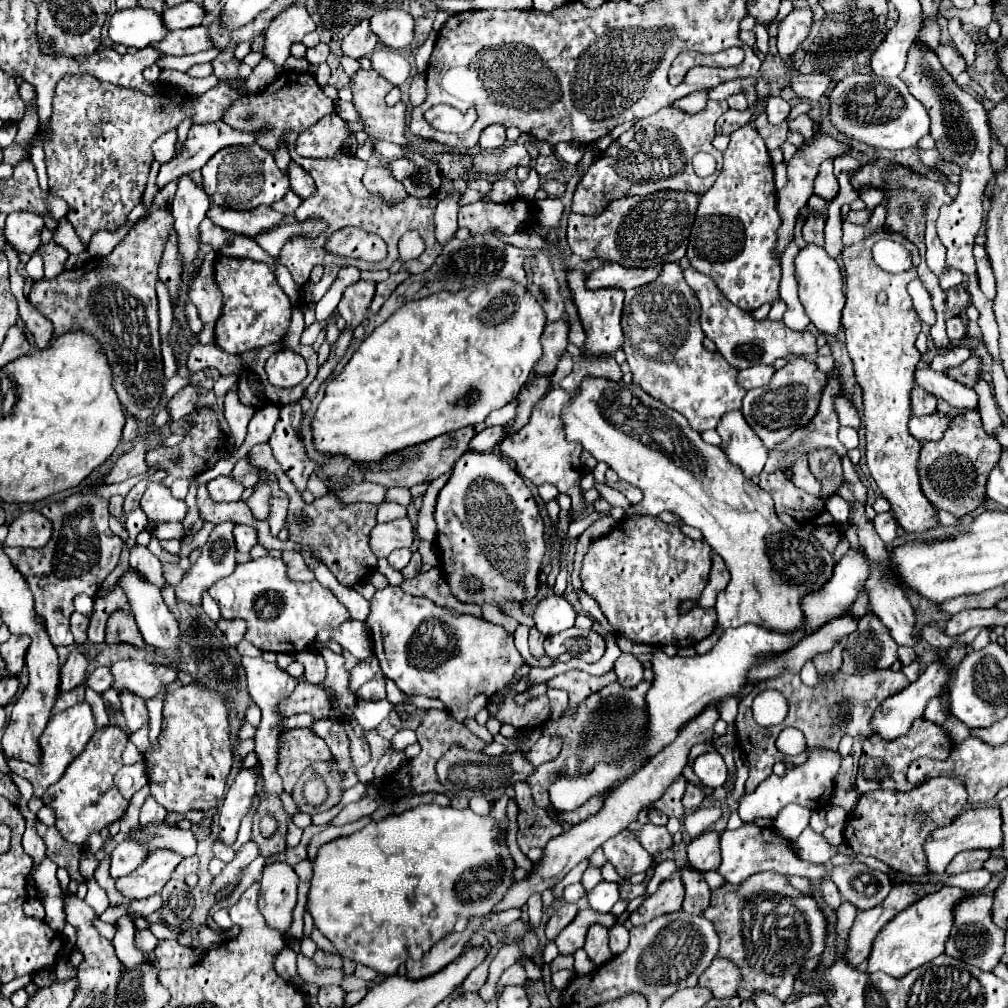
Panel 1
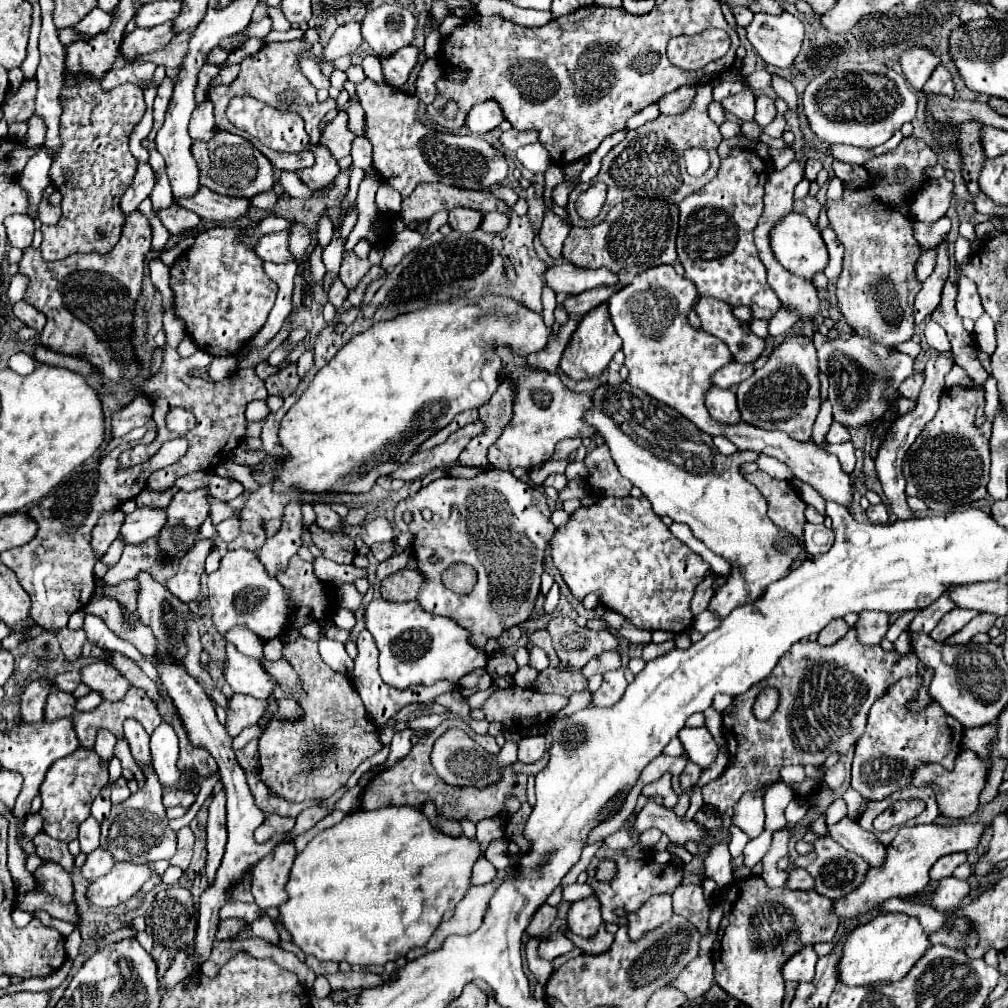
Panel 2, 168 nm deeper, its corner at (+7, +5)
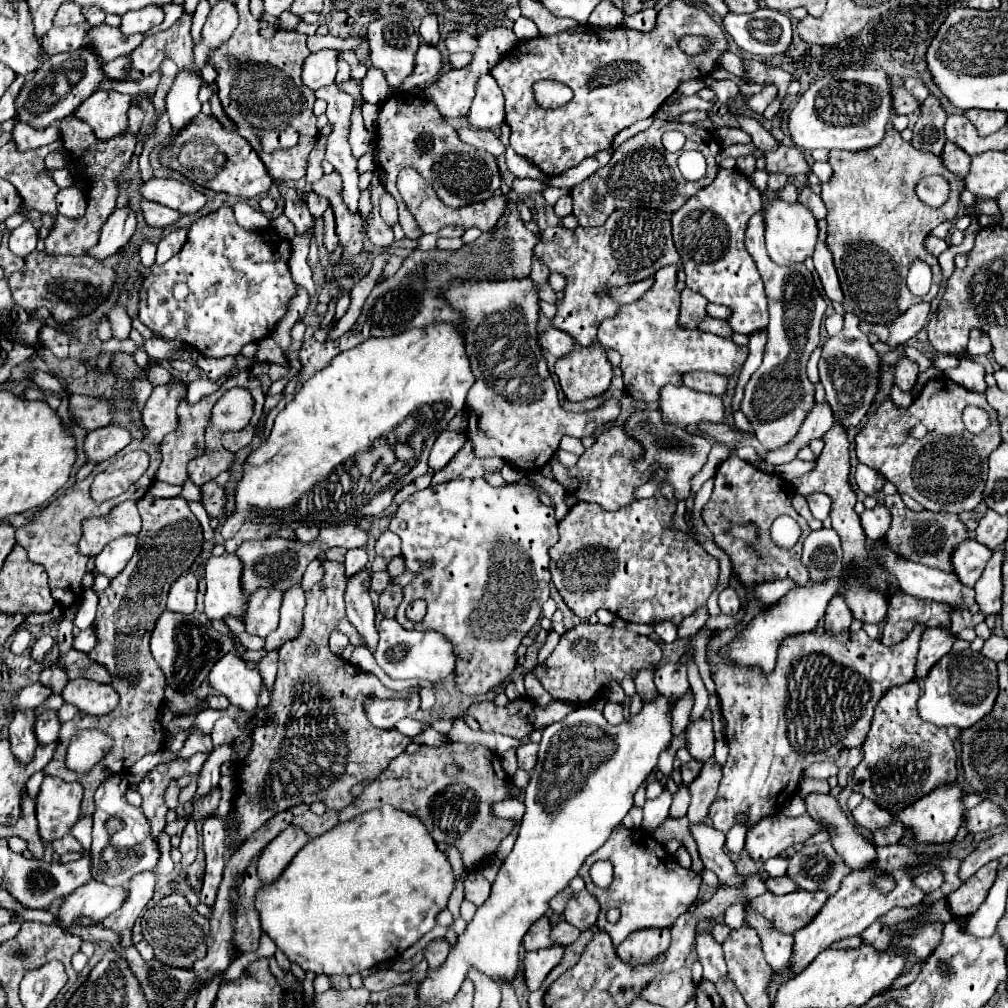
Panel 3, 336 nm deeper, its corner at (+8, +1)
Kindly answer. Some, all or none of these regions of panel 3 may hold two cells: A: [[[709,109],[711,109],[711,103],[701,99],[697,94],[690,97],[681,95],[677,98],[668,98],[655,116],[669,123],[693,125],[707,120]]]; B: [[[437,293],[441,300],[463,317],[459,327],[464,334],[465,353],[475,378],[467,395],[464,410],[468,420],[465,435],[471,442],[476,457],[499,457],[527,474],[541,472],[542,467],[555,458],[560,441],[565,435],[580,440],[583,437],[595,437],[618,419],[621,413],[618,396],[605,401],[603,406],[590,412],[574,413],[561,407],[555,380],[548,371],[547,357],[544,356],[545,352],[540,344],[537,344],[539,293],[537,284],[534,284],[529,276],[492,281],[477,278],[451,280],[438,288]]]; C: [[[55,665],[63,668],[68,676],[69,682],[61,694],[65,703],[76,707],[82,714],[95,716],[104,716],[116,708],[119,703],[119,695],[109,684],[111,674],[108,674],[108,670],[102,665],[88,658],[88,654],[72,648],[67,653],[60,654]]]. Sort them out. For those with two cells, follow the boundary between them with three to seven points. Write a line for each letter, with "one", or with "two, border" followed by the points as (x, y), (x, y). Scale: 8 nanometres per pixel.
A: two, border (707, 112), (698, 108), (692, 109), (684, 112), (672, 122)
B: one
C: two, border (69, 681), (82, 677), (108, 684)

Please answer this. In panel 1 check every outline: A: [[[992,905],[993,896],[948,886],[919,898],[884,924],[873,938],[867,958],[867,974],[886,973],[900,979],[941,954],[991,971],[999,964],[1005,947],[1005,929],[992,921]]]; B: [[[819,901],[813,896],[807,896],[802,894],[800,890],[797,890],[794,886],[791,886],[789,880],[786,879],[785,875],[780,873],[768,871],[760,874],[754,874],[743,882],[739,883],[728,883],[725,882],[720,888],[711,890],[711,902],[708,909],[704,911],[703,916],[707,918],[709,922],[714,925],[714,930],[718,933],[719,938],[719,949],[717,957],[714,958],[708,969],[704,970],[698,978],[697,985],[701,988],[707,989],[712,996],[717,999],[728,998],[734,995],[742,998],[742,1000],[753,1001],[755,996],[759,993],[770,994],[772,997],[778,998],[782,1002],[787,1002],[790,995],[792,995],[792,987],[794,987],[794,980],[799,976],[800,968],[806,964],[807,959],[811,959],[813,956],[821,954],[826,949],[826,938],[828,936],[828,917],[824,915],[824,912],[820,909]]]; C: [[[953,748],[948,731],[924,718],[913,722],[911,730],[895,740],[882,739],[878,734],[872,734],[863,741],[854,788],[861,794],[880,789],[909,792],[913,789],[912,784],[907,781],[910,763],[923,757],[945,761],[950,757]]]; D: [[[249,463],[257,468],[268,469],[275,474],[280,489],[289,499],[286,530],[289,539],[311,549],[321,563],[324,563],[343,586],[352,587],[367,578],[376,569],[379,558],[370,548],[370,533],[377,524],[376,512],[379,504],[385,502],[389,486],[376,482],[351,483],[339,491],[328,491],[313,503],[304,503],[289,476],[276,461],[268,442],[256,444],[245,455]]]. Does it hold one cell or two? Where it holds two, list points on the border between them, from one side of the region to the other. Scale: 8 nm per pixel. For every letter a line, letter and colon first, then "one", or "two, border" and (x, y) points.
A: two, border (969, 894), (953, 907), (952, 925), (944, 944), (945, 953)
B: two, border (717, 957), (727, 958), (739, 970), (740, 980), (736, 986), (737, 994)
C: one
D: two, border (334, 492), (345, 502), (366, 501), (377, 505)

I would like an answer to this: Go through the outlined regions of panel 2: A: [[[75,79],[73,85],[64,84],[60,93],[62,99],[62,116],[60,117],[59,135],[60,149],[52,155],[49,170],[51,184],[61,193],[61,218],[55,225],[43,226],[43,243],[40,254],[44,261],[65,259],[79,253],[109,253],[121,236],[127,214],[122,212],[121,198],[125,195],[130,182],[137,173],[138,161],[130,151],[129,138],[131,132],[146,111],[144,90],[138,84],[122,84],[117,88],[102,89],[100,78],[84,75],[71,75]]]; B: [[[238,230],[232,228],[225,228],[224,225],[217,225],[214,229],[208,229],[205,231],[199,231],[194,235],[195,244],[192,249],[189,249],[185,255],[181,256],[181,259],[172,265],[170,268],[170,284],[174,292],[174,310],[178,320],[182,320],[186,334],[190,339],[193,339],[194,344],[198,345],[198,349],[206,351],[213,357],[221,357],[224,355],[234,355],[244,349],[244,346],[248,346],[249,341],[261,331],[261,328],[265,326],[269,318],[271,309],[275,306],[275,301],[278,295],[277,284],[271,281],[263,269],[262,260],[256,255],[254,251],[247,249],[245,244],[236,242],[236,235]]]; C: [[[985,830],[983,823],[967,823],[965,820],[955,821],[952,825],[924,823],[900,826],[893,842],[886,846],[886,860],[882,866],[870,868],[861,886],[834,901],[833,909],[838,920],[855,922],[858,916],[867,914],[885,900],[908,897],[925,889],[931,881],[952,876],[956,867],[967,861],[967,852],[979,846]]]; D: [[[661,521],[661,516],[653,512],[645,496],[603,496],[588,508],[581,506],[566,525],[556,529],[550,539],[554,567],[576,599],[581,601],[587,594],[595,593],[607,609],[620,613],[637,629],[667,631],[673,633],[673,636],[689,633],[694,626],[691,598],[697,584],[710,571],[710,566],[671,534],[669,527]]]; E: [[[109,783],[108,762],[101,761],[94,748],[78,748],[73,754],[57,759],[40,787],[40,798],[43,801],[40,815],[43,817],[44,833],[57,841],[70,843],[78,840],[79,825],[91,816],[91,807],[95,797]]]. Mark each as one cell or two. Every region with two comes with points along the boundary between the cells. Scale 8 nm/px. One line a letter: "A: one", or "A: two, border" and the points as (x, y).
A: one
B: one
C: two, border (966, 852), (951, 852), (941, 856), (929, 869), (928, 874), (931, 880)
D: one
E: one

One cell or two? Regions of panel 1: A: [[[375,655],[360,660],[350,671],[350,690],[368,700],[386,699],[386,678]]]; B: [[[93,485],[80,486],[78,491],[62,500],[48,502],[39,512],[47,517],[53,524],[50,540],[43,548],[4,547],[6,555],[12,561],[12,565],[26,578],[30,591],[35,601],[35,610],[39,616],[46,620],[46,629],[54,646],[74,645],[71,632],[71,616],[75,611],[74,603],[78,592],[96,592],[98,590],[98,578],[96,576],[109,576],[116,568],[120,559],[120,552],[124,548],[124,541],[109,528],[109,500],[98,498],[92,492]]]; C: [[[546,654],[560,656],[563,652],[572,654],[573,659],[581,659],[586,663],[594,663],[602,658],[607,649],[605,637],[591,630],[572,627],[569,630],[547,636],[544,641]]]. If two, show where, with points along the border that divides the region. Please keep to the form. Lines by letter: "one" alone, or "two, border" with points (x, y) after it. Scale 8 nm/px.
A: two, border (379, 672), (369, 678), (354, 692)
B: one
C: one

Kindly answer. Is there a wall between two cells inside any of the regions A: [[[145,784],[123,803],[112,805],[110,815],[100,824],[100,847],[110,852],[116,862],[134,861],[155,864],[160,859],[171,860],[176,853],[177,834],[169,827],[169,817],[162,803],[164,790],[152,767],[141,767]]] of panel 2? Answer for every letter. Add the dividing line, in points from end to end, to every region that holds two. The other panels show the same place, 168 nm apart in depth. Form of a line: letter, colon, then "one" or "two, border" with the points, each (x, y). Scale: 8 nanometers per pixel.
A: one

